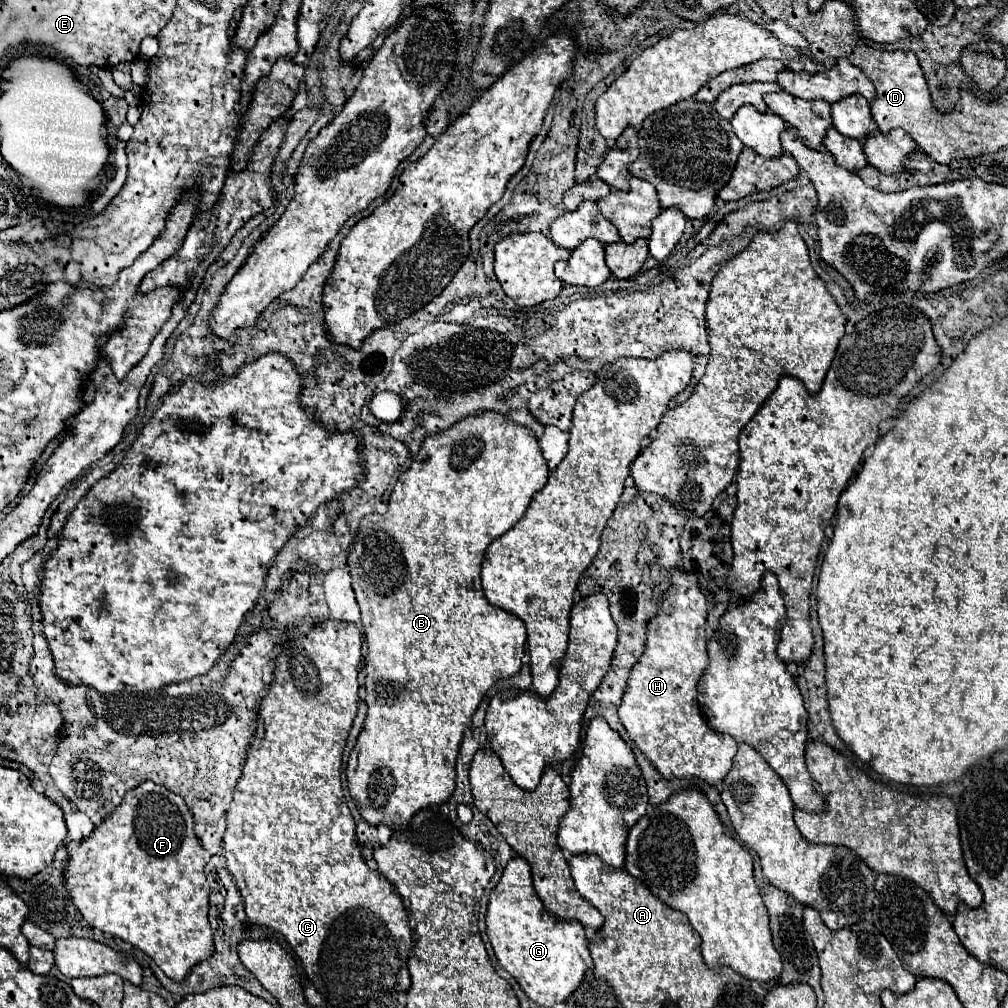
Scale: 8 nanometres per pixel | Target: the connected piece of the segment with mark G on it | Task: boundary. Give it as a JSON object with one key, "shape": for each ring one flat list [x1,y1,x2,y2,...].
{"shape":[[521,856,507,862,501,880,489,896,487,936,499,964,519,982,523,992,541,1006,565,1002,583,980,583,974,593,968,583,926,561,920,545,910,533,890,529,864]]}

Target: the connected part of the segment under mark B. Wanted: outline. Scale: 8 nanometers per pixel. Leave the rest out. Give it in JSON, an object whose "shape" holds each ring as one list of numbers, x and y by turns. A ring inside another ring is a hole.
{"shape":[[479,412,479,416,469,416,467,420,459,420,459,424,453,424,451,428,447,428,443,432,425,436,421,450,417,452,411,468,399,476,399,480,389,496,387,512,383,516,371,514,361,520,359,530,349,548,347,564,351,570,351,578,353,578,353,590,355,590,359,606,361,606,361,620,363,620,363,632,365,632,365,642,367,642,363,686,367,690,365,702,369,706,369,712,363,722,363,732,357,736,359,764,357,764,353,780,349,782,349,794,355,800,359,814,369,824,373,824,373,826,387,824,391,830,401,830,411,822,411,818,421,808,447,802,447,798,453,794,453,788,455,788,455,760,457,760,461,738,463,738,467,726,471,724,471,714,477,710,481,698,495,684,495,680,509,678,519,672,521,658,525,654,525,638,527,638,525,624,517,616,489,604,489,600,485,598,485,594,481,590,479,568,481,568,487,546,519,522,519,518,525,514,531,498,545,486,547,476,549,476,547,460,543,458,539,442,529,428,515,424,513,420,507,420,507,416,499,416,497,412]]}

